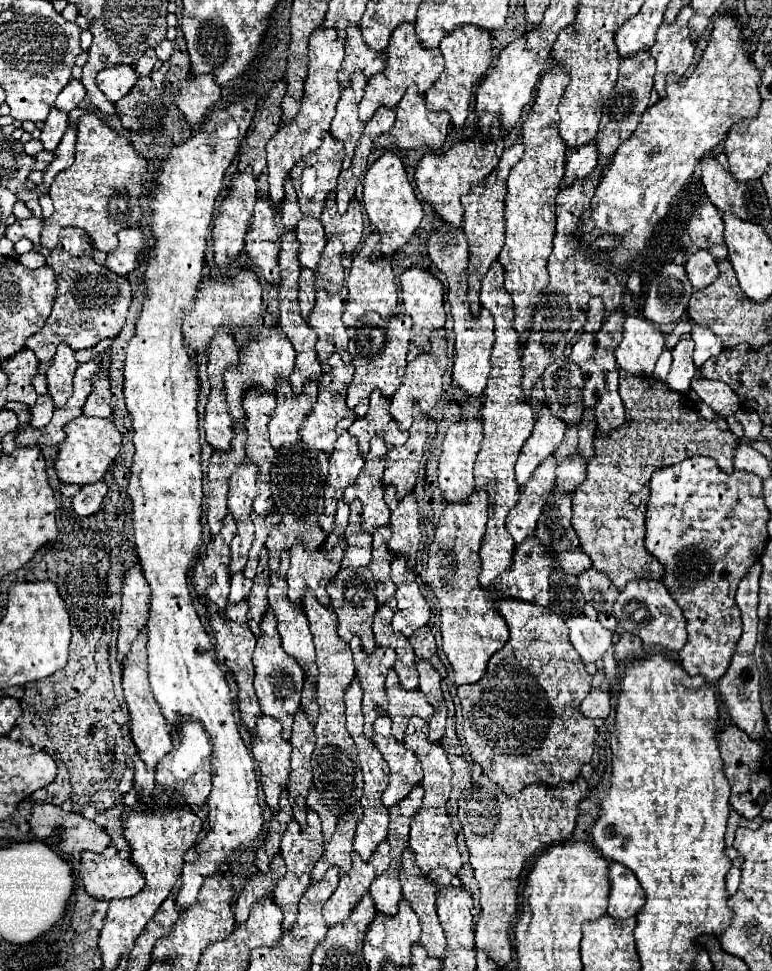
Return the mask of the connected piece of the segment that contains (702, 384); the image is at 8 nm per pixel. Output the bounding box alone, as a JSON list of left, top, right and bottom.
[692,378,740,416]

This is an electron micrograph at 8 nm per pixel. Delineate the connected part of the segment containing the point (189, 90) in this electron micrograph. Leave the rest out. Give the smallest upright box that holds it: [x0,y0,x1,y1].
[176,74,220,124]

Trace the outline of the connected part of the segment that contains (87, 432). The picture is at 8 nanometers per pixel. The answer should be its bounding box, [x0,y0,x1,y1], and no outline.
[56,418,122,484]

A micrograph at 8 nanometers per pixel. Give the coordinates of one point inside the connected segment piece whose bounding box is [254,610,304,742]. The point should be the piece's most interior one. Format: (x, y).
(279, 680)

